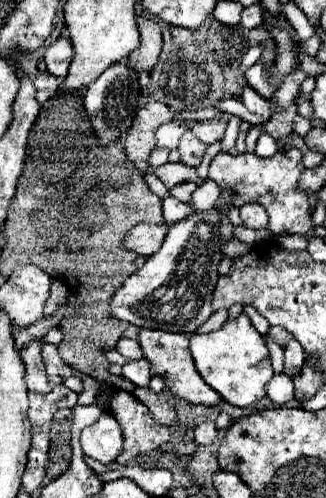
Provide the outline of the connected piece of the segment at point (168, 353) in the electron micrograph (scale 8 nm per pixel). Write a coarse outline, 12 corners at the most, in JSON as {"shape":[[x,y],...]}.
{"shape":[[141,330],[153,374],[173,396],[215,406],[221,396],[199,376],[189,336]]}

